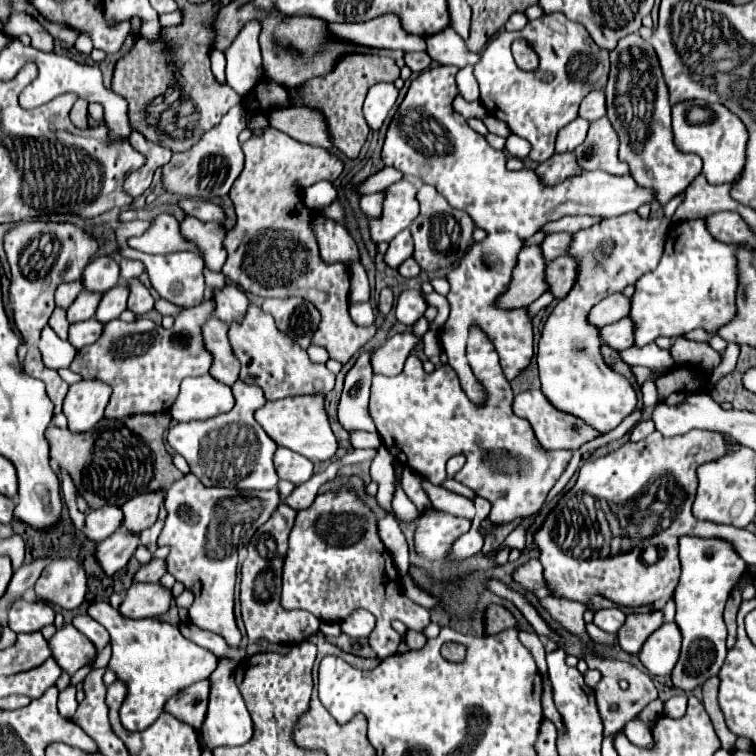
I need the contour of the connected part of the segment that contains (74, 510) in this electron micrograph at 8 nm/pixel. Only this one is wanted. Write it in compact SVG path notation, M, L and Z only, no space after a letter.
M64 470L62 472L62 494L64 494L64 504L68 506L68 512L70 512L70 518L76 526L76 530L82 530L84 528L84 520L90 512L90 506L88 502L78 494L70 474Z

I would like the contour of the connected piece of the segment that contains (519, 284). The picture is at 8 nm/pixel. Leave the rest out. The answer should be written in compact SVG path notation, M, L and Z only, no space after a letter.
M526 246L518 256L518 264L512 272L512 284L500 298L502 308L530 306L536 298L548 292L546 282L546 258L540 246Z

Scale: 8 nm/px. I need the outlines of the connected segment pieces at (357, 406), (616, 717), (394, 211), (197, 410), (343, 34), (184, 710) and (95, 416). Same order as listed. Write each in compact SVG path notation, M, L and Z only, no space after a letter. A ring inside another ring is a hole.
M362 352L344 380L342 398L338 404L338 420L348 434L358 430L376 432L376 426L368 416L368 396L372 382L370 356L370 352Z
M586 652L586 662L588 662L590 668L598 668L602 672L602 682L596 686L596 700L598 700L598 710L600 710L600 716L602 716L602 722L604 722L604 732L606 732L604 736L618 732L628 720L632 720L634 716L638 716L638 712L648 702L652 702L654 698L658 698L656 686L650 680L650 676L644 674L644 672L640 672L638 668L634 668L628 662L602 660L602 658L596 658L592 652ZM620 680L626 680L630 684L628 690L622 690L618 686Z
M400 180L386 190L384 212L378 220L370 218L370 234L374 242L390 242L398 232L408 228L418 216L416 188L408 180Z
M210 374L200 378L186 378L182 382L176 404L172 404L172 418L178 422L208 420L216 414L234 408L234 396L230 386L220 384Z
M384 14L380 18L358 24L330 24L330 32L340 40L370 48L392 48L404 52L426 50L424 36L408 34L396 14Z
M200 680L180 690L176 696L172 696L164 704L164 710L176 716L178 720L186 720L186 724L192 724L198 730L206 718L208 696L210 696L210 680Z
M80 380L64 398L64 414L72 432L86 432L104 416L112 388L102 380Z

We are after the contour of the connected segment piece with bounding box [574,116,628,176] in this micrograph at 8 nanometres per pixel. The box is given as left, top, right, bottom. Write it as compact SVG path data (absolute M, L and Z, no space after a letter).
M606 116L590 124L588 136L574 150L574 156L582 170L604 170L616 176L628 174L628 164L618 158L618 134Z

